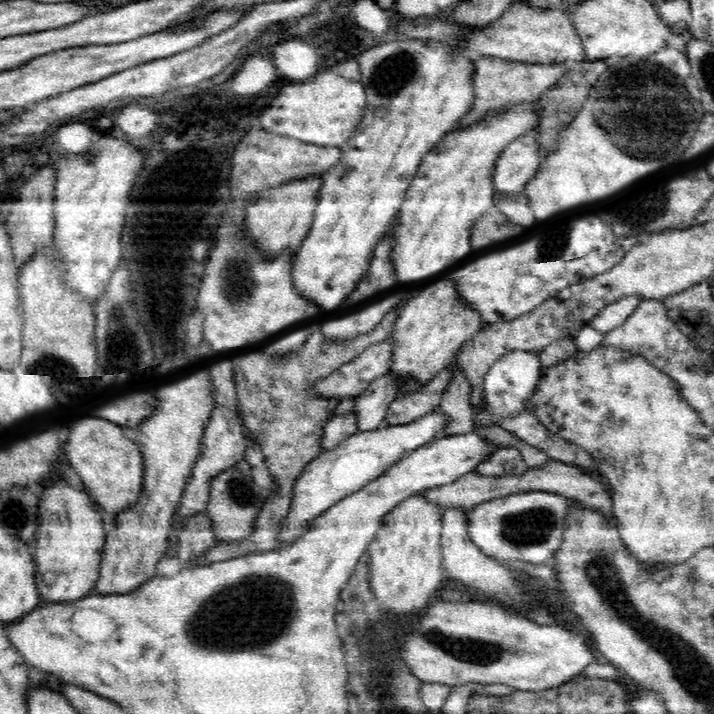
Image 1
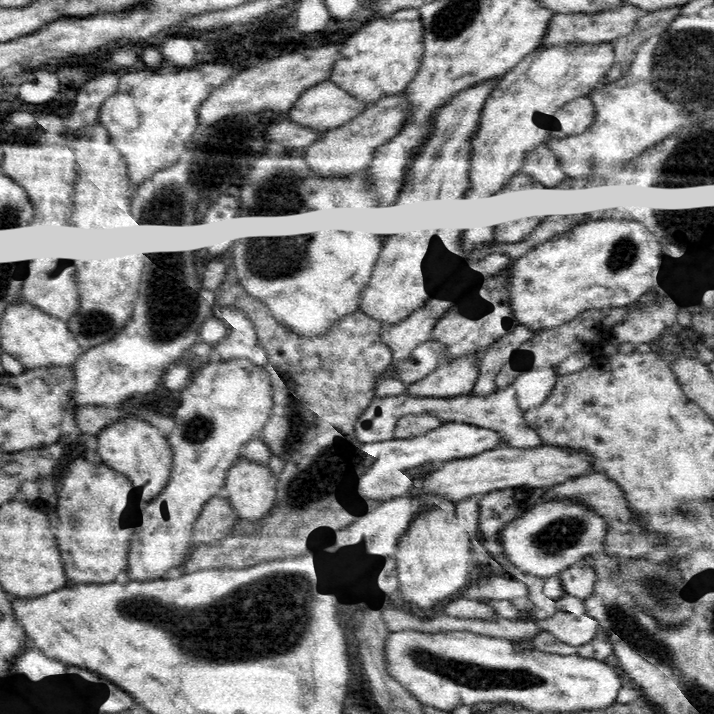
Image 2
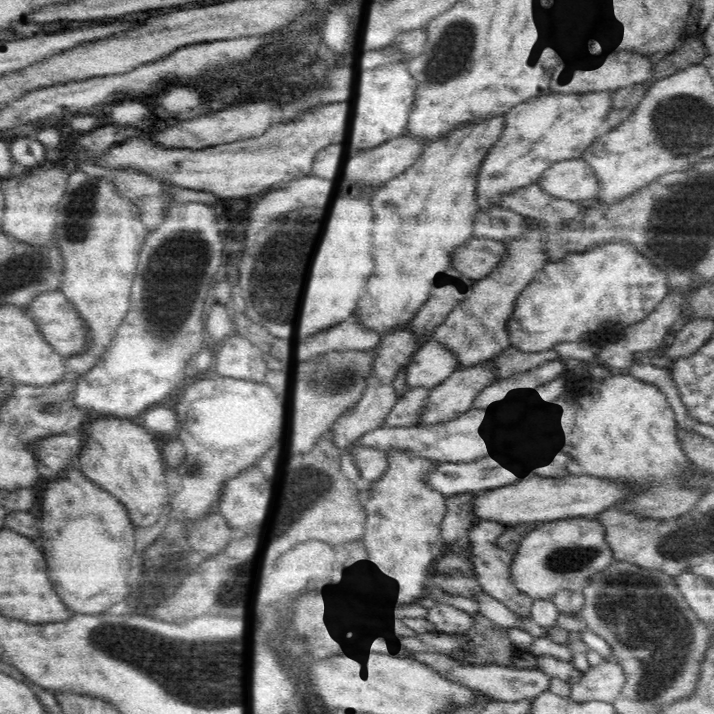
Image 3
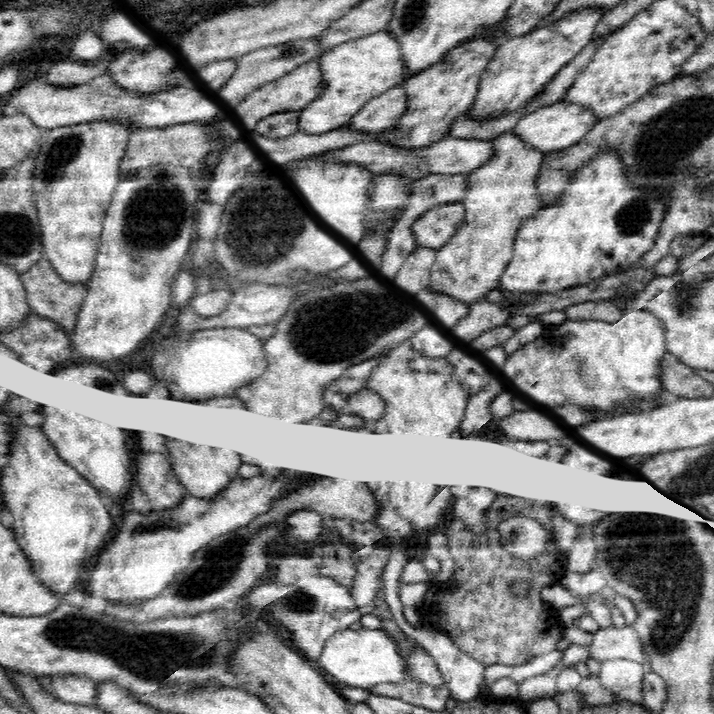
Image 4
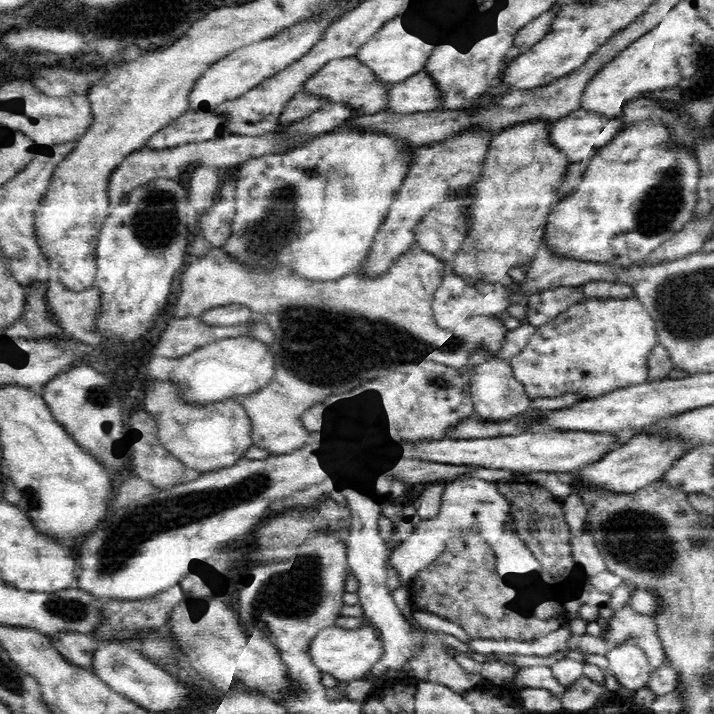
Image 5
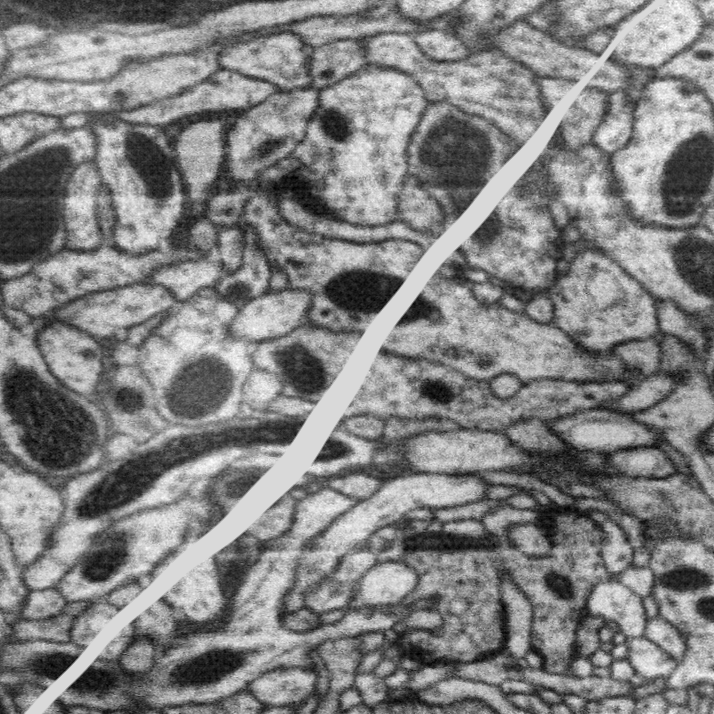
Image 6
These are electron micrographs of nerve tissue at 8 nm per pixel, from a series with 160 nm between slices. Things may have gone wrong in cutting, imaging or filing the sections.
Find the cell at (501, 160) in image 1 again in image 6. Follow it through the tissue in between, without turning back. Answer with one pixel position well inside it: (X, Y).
(616, 131)

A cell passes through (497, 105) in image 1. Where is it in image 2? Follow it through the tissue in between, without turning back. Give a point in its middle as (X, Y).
(604, 27)

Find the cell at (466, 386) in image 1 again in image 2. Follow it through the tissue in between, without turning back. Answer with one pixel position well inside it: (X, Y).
(490, 362)

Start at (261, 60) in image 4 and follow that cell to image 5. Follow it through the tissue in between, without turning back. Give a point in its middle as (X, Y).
(196, 127)

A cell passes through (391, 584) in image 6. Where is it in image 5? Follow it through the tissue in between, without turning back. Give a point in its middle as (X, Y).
(474, 505)

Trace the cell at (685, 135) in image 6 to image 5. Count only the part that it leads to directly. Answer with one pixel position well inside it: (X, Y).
(639, 190)

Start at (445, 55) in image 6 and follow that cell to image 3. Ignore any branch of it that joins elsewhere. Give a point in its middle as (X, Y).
(389, 160)

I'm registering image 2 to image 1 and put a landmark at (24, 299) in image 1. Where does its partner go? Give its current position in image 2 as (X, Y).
(75, 271)

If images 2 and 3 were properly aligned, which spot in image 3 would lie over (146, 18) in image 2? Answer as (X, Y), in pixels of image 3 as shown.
(144, 88)

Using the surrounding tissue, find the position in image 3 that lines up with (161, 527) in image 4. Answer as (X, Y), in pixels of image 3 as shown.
(195, 538)

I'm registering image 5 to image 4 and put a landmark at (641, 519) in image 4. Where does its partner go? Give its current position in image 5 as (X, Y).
(630, 516)

